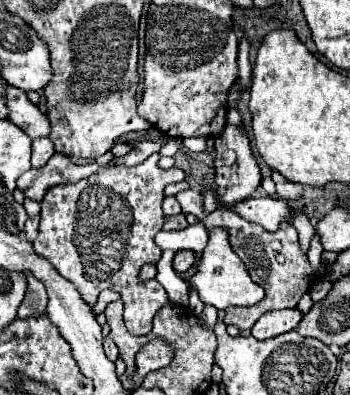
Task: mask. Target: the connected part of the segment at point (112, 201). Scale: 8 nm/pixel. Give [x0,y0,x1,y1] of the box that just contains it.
[34,153,186,335]

